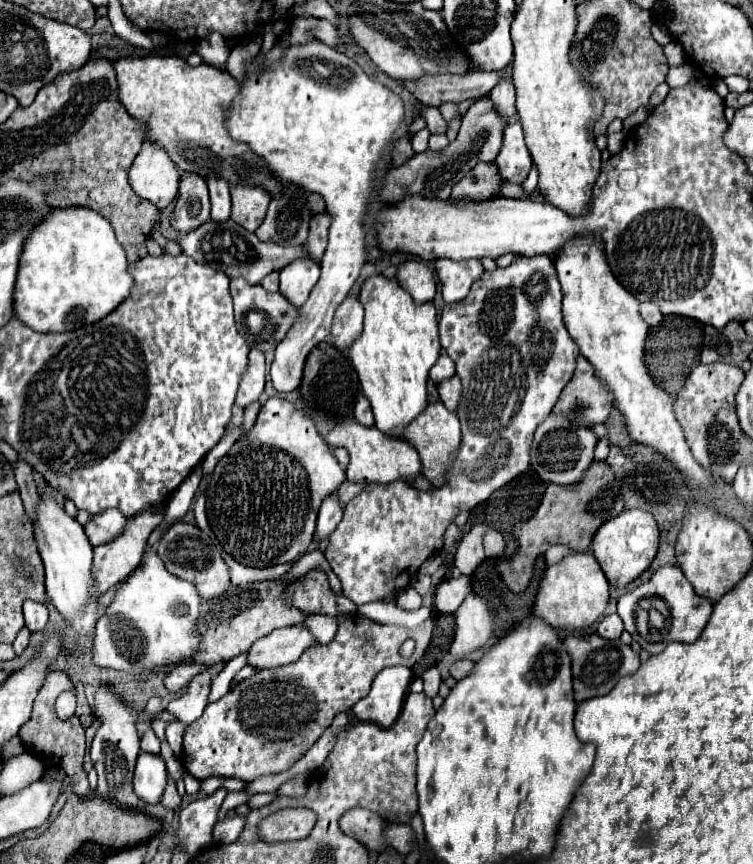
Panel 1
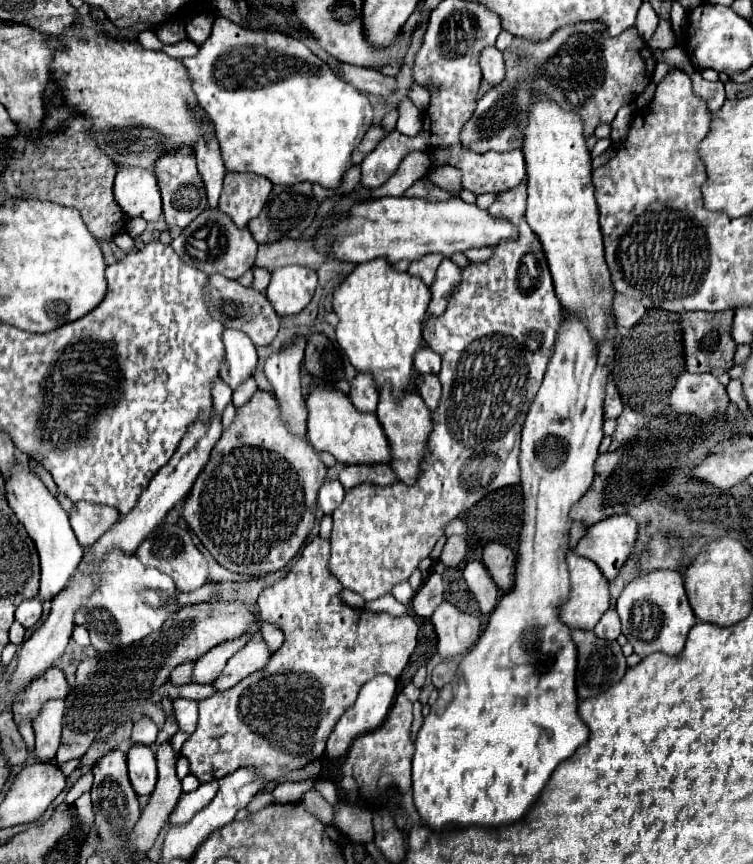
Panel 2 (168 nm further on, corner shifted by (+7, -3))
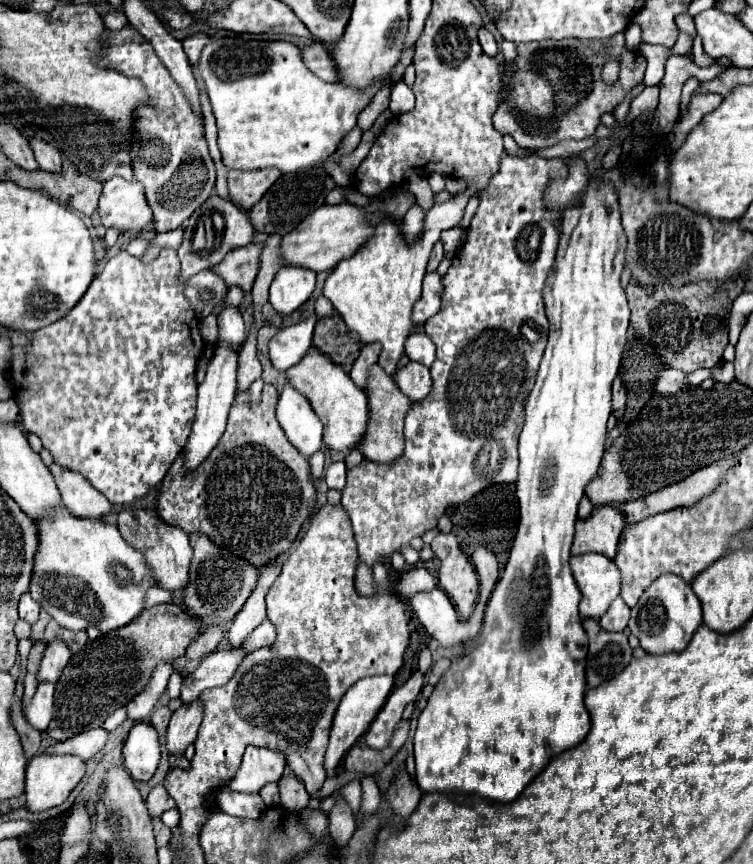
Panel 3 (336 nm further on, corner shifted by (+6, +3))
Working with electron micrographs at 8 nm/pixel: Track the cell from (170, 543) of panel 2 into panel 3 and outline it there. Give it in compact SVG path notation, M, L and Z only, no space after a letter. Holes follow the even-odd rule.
M124 508L118 512L118 530L122 538L136 550L144 554L144 560L156 580L156 586L164 590L182 590L188 584L188 568L192 560L192 548L188 542L188 534L180 528L164 524L156 514L146 512L144 508Z

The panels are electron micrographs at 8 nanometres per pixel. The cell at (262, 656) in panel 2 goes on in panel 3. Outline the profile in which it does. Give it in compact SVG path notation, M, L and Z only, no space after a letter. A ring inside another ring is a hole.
M238 648L234 650L216 650L212 654L208 654L194 672L190 672L188 680L182 682L182 702L184 704L190 704L198 698L198 694L202 690L208 690L208 688L216 688L216 686L222 686L228 682L228 678L234 676L240 660L244 658L246 654L240 652Z

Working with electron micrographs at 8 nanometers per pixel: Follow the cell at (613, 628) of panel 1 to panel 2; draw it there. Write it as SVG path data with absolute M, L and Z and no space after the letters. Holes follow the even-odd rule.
M609 608L603 614L601 622L593 628L593 632L603 640L617 640L617 636L621 634L621 624L619 624L619 616L617 616L615 608Z

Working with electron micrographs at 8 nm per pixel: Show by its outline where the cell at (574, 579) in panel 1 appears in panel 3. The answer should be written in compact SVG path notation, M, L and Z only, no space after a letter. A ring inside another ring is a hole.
M592 552L570 556L570 568L582 592L580 616L598 620L620 594L622 578L618 566L608 556Z

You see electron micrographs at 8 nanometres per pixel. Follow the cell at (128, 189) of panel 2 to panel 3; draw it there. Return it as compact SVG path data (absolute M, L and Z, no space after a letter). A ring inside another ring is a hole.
M108 180L100 194L98 214L104 228L116 228L120 232L142 230L152 222L152 210L136 180Z

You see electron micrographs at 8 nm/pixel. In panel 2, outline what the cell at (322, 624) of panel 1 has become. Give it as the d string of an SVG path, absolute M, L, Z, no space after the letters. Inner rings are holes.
M263 624L261 626L261 636L263 640L267 642L267 646L271 646L271 650L279 650L283 640L285 640L285 634L281 628L273 626L273 624Z

